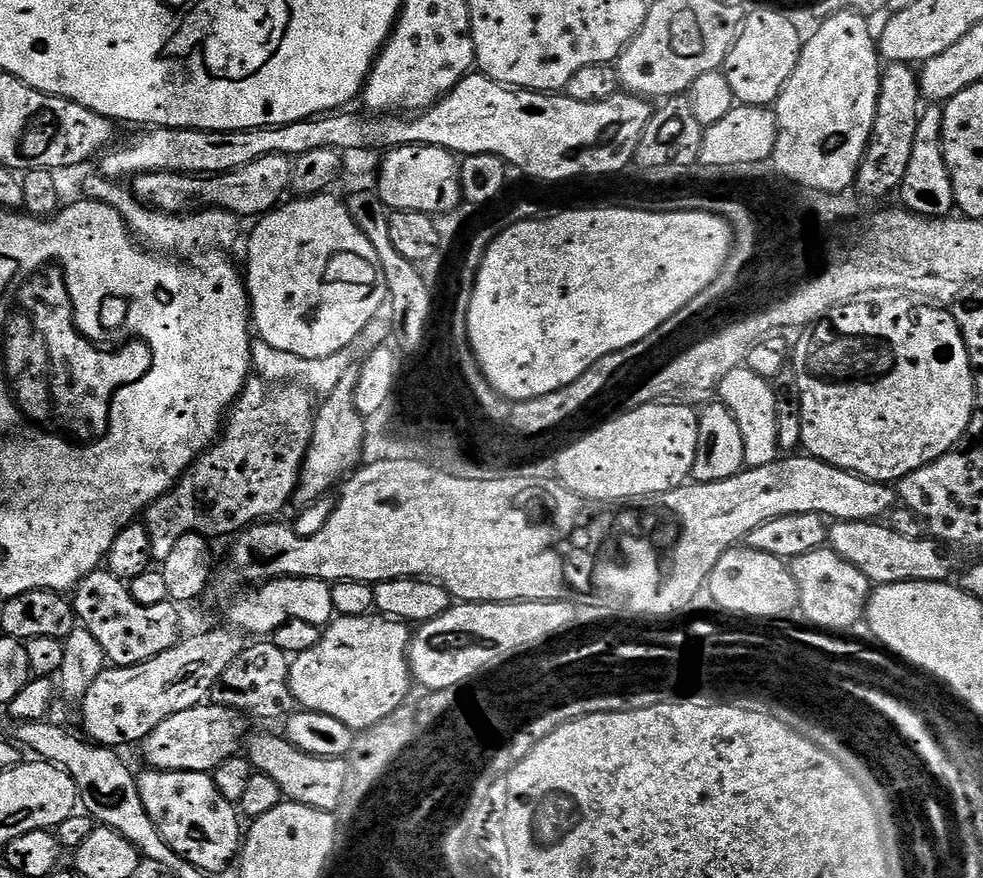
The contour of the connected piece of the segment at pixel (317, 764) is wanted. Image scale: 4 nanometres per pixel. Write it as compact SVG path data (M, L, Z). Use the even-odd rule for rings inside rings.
M272 732L249 735L246 740L246 755L253 769L266 774L266 778L271 778L291 803L305 804L331 813L335 813L336 807L344 804L344 794L350 779L347 759L306 754L301 748L294 747L291 740L280 734L275 736Z

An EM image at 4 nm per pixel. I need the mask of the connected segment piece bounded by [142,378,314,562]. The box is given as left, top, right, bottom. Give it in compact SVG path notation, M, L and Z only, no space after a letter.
M259 378L249 379L244 385L236 403L232 405L223 425L222 435L216 443L203 452L193 462L191 468L176 481L169 492L162 494L142 514L142 523L152 539L153 561L163 562L174 550L174 542L186 534L200 533L201 536L215 538L239 534L245 528L272 518L295 497L300 482L300 472L304 469L304 459L312 441L314 423L313 393L299 384L287 382L265 382Z

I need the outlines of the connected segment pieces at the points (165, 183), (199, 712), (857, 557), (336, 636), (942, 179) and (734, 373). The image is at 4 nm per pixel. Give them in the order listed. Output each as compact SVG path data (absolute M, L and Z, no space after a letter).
M263 156L246 166L234 169L233 172L221 172L219 176L189 176L183 172L147 172L131 181L130 191L141 204L147 204L149 208L157 208L159 212L187 214L206 208L221 208L223 212L232 212L241 218L247 216L259 218L271 212L289 195L293 171L294 164L289 157Z
M205 702L182 714L174 714L160 723L142 742L144 760L149 769L158 772L215 773L216 767L237 755L249 735L249 717L236 708Z
M842 520L830 528L830 546L846 562L858 566L862 574L876 586L921 580L922 582L944 582L952 572L949 549L932 538L911 540L889 528L887 523L870 520Z
M369 614L367 616L336 616L335 619L321 631L320 641L318 641L313 648L301 652L299 656L291 661L290 690L294 694L297 705L299 705L301 709L309 712L330 714L330 718L338 718L338 722L346 722L346 726L350 726L353 730L363 730L370 726L374 726L378 722L382 722L382 718L394 714L394 710L398 710L400 705L409 699L410 695L408 695L408 691L414 688L412 671L408 669L409 643L410 628L403 620L394 620L379 614Z
M928 106L920 113L918 130L914 130L914 151L910 153L910 166L906 166L906 178L902 178L898 196L904 199L907 211L925 218L944 218L953 211L956 199L950 182L950 170L942 150L942 118L944 109Z
M747 366L730 370L730 374L722 378L718 400L728 407L730 414L734 414L734 422L738 422L738 430L742 430L742 446L746 446L745 468L770 466L770 462L774 462L781 455L775 409L776 391L767 379L760 377Z

